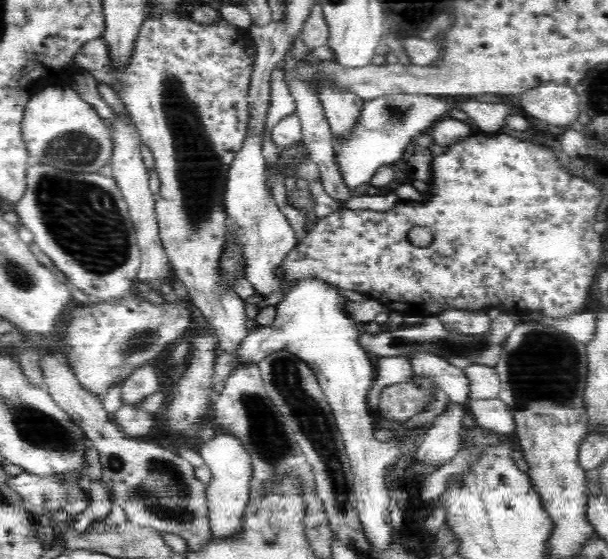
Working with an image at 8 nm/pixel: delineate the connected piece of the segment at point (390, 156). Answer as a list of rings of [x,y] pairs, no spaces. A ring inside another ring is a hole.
[[[396,92],[396,94],[382,94],[378,98],[364,101],[354,126],[350,127],[345,135],[340,135],[338,139],[342,139],[342,142],[336,146],[336,159],[346,186],[356,188],[358,184],[366,184],[380,166],[394,164],[396,158],[402,158],[406,146],[410,146],[410,142],[418,136],[418,132],[432,128],[434,118],[442,118],[448,112],[450,112],[450,104],[432,95]]]

